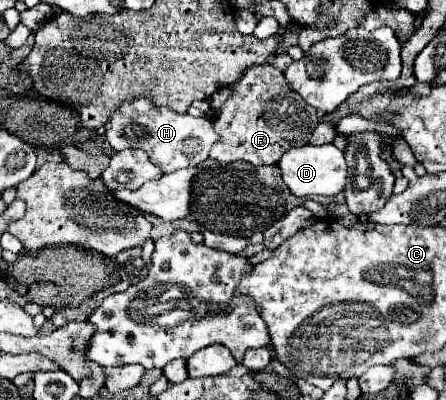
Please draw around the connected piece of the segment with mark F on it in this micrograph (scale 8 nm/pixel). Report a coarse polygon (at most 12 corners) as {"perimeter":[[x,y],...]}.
{"perimeter":[[250,67],[214,119],[220,163],[274,165],[318,113],[280,69]]}

